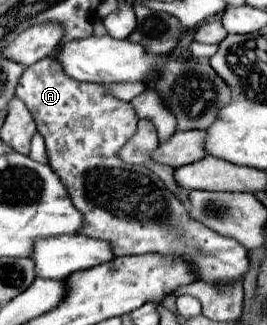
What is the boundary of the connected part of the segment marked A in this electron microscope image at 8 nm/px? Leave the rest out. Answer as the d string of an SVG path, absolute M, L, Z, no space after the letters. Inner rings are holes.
M44 57L24 71L24 75L20 77L20 85L16 87L16 97L22 99L28 111L34 115L38 131L46 139L46 155L50 167L66 185L76 209L84 213L86 225L82 229L82 235L110 241L116 257L142 255L152 251L164 255L184 255L184 259L190 261L192 271L198 273L202 281L234 281L246 275L248 255L236 239L218 235L200 221L192 219L186 207L174 197L174 193L166 189L162 179L156 177L148 167L128 165L116 157L118 149L130 139L130 135L138 131L138 115L128 101L112 97L98 83L82 83L68 77L54 57Z

